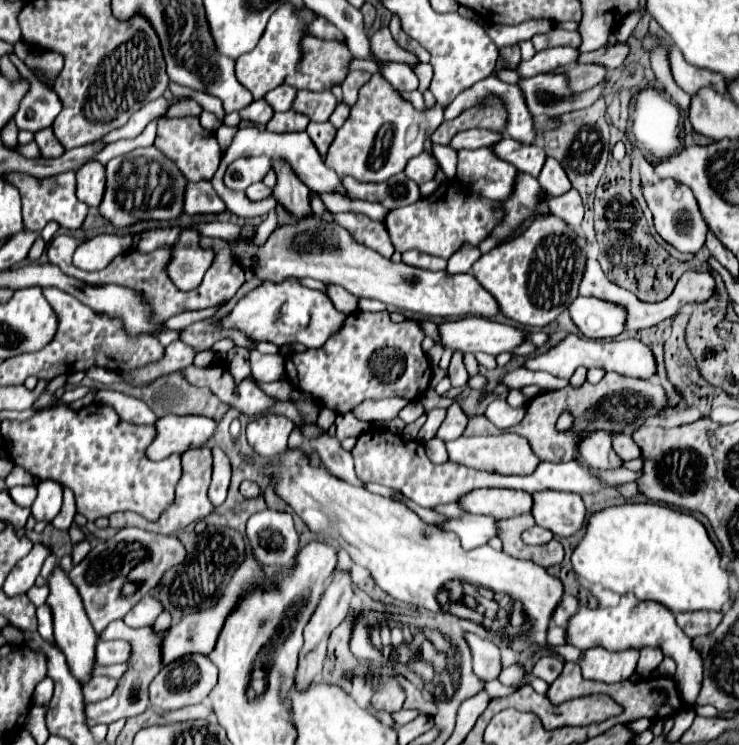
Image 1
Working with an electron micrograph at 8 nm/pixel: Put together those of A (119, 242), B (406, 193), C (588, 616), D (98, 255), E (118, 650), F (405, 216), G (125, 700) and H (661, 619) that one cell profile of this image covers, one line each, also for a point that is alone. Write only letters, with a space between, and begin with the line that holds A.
A D
B
C H
E
F
G

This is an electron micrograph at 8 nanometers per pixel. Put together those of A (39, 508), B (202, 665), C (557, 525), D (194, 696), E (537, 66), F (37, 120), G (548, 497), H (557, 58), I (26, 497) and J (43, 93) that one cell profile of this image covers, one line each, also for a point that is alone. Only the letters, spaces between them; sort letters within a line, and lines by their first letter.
A
B D
C G
E H
F J
I

